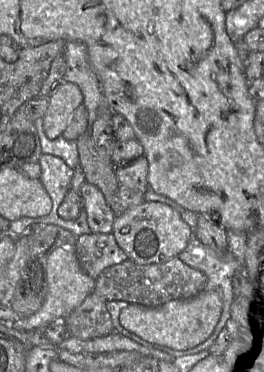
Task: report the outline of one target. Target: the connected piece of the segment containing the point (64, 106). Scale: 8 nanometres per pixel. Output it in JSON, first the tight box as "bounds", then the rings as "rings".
{"bounds":[42,81,83,139],"rings":[[[62,81],[49,95],[49,105],[42,118],[44,132],[49,139],[63,134],[83,98],[79,86],[66,81]]]}

